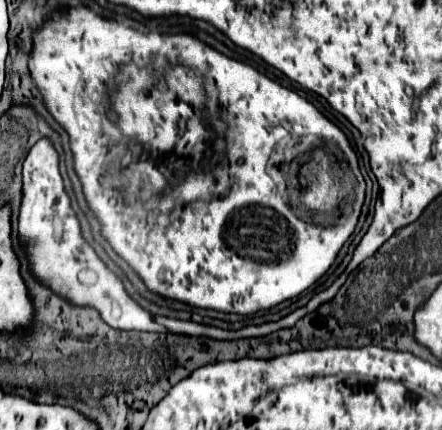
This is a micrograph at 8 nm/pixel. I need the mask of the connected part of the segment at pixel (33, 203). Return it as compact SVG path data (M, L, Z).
M40 138L24 162L24 196L18 218L18 236L26 244L28 260L32 272L42 278L54 292L76 302L80 306L94 306L104 322L120 330L140 330L140 332L176 332L194 336L194 322L176 320L168 316L150 316L126 290L122 280L104 264L96 250L84 240L80 230L80 220L70 206L70 198L64 190L60 176L60 156L50 138Z

